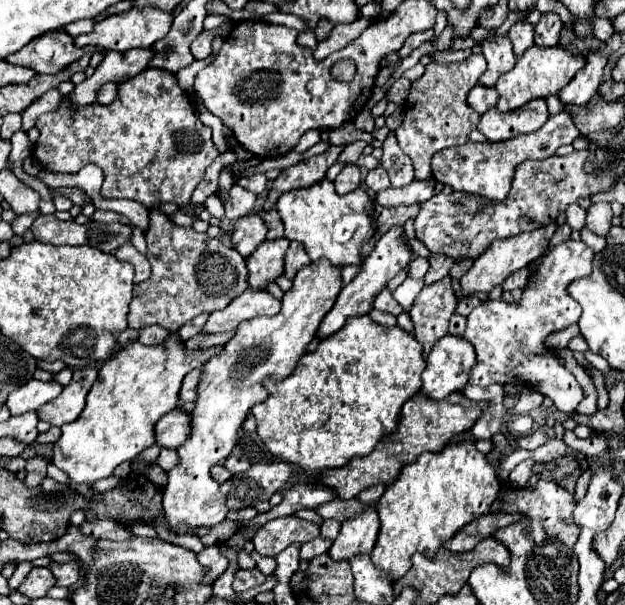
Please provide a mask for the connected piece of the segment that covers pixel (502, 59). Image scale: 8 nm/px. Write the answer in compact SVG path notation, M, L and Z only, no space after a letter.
M499 37L495 43L483 43L483 55L487 59L487 71L479 77L479 85L483 87L493 87L503 73L513 69L517 59L513 53L513 45L507 37Z

